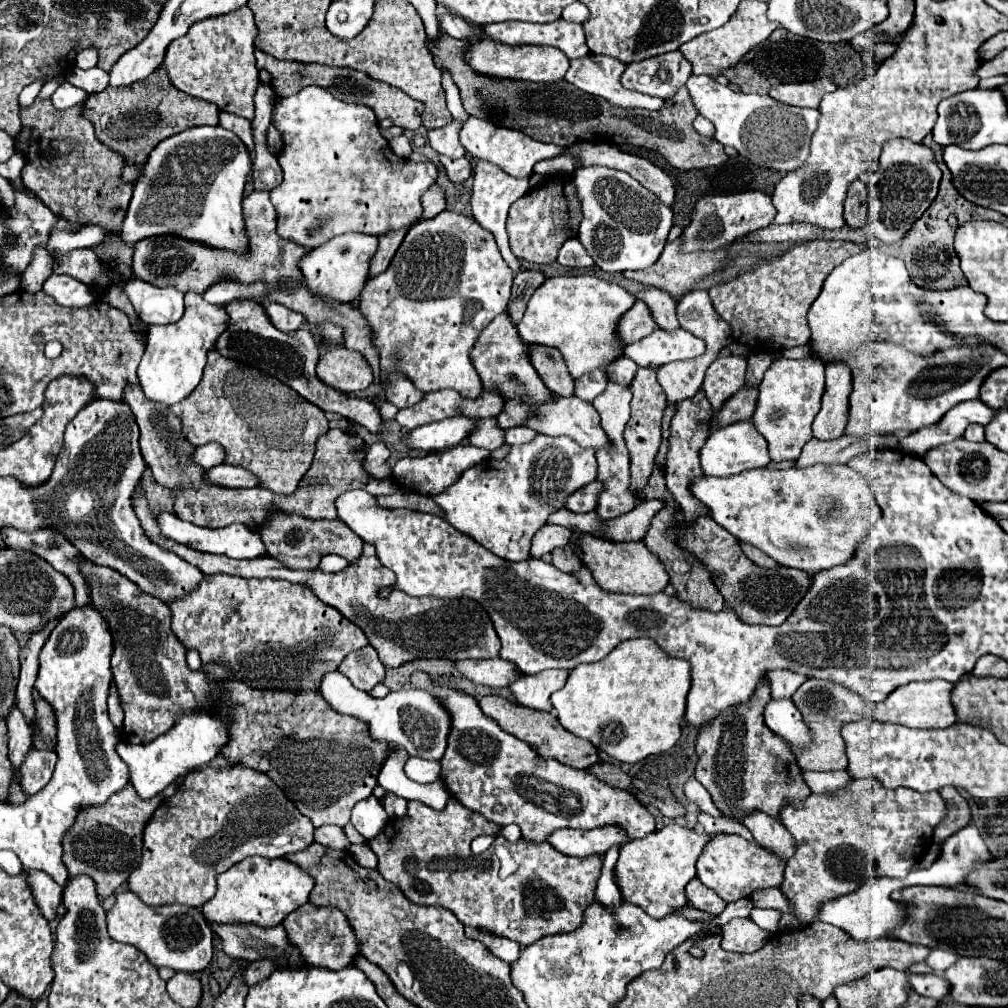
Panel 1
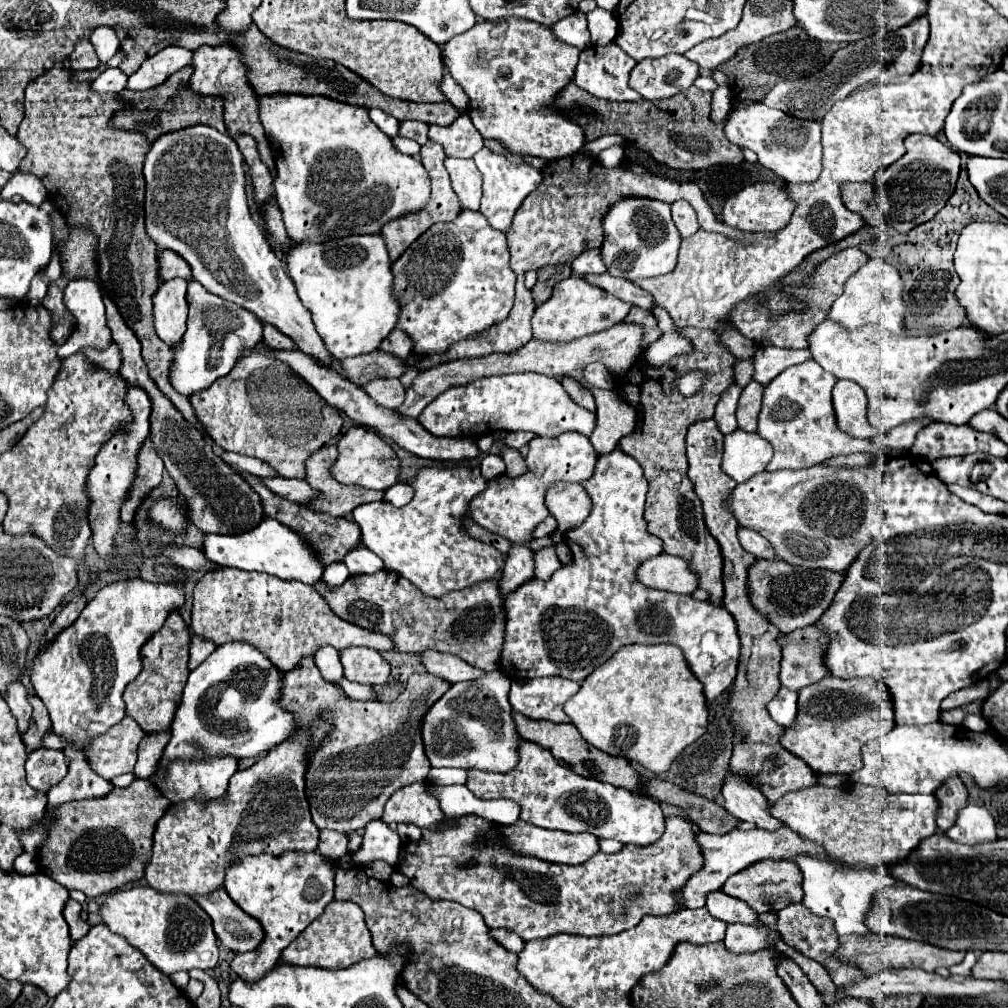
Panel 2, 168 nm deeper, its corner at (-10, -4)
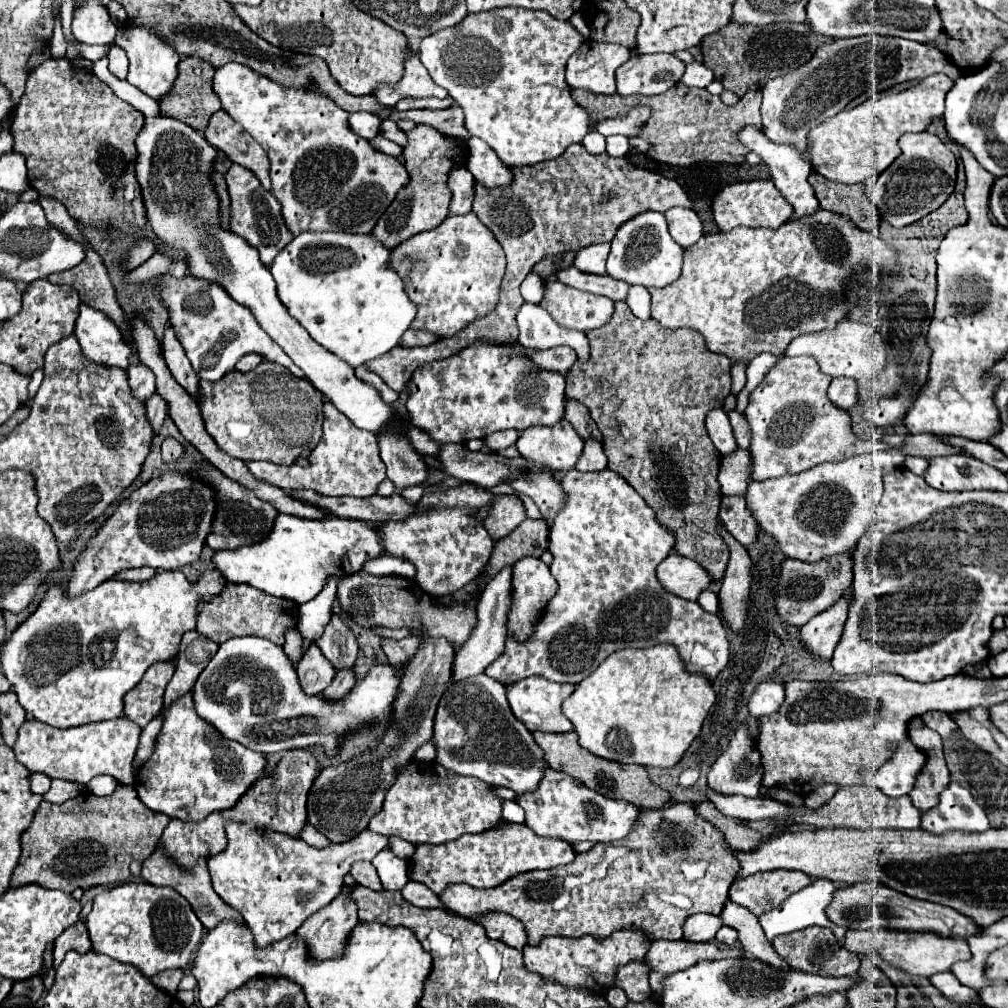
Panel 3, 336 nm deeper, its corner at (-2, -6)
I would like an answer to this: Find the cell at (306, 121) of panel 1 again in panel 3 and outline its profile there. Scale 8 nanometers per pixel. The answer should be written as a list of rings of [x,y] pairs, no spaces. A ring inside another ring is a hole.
[[[225,64],[217,68],[213,78],[213,90],[221,100],[221,106],[229,116],[249,132],[259,146],[267,152],[271,162],[273,194],[283,206],[283,218],[287,228],[297,236],[305,230],[333,230],[333,232],[357,232],[369,234],[379,216],[395,200],[399,188],[409,182],[405,166],[387,154],[377,152],[369,142],[349,130],[349,112],[341,110],[331,98],[317,94],[313,88],[291,88],[273,82],[249,66]]]

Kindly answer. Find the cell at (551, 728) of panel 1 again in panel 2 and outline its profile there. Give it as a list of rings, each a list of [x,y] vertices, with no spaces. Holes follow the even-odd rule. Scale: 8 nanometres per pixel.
[[[513,712],[513,722],[523,740],[543,746],[545,750],[549,750],[553,754],[555,760],[565,764],[571,772],[585,776],[585,778],[595,778],[595,780],[601,780],[601,782],[607,782],[613,786],[621,786],[631,792],[639,792],[637,788],[641,786],[641,776],[629,766],[629,762],[625,758],[613,758],[613,756],[605,754],[603,750],[597,750],[595,746],[587,744],[573,724],[553,724],[553,722],[545,722],[545,720],[537,722],[537,720],[529,720],[517,712]]]

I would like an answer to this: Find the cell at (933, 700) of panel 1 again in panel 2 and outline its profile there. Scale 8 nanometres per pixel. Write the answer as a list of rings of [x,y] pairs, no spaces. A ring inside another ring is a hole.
[[[965,714],[963,726],[965,726],[967,730],[973,730],[973,732],[985,732],[985,730],[989,728],[989,726],[985,724],[983,716],[979,716],[979,714]]]

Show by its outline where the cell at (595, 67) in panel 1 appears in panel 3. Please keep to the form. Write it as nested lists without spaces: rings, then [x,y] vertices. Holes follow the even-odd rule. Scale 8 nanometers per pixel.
[[[585,40],[567,62],[567,82],[571,88],[615,94],[615,70],[629,58],[631,50],[625,46]]]

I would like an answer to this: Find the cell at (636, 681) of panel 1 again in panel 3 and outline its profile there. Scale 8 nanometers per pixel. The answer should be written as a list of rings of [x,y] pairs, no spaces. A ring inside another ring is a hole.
[[[657,644],[653,648],[627,648],[613,652],[601,666],[575,686],[575,692],[563,702],[563,714],[575,726],[579,744],[591,754],[615,760],[621,764],[641,764],[657,768],[673,768],[681,762],[691,742],[701,732],[701,726],[715,704],[715,690],[703,674],[689,674],[671,644]]]

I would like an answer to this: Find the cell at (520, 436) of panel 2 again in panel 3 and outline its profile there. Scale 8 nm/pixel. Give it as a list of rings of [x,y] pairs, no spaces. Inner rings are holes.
[[[499,430],[485,438],[485,446],[489,446],[491,450],[501,450],[501,448],[513,446],[517,442],[517,438],[519,438],[517,430]]]

